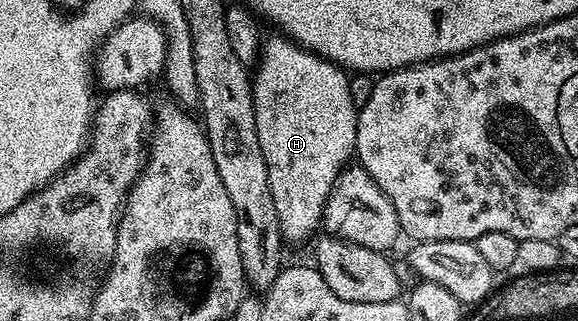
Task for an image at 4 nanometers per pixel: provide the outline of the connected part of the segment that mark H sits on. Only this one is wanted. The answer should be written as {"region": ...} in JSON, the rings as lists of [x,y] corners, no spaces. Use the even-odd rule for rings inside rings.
{"region":[[[281,33],[261,40],[257,67],[258,72],[255,70],[252,75],[256,137],[260,137],[260,149],[268,165],[268,185],[272,189],[272,201],[276,201],[276,217],[280,217],[282,238],[287,244],[298,243],[314,230],[319,230],[336,177],[355,154],[358,109],[353,107],[349,92],[351,76],[338,64],[306,50]]]}

